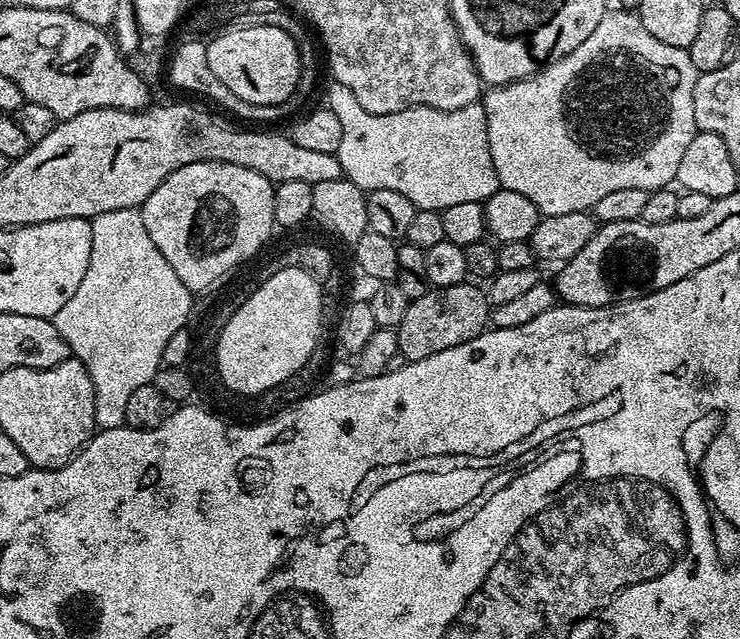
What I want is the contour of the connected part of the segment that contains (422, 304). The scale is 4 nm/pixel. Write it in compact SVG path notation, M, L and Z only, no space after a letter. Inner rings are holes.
M465 282L458 286L432 288L415 297L394 331L399 352L410 361L442 354L442 350L450 350L450 346L462 346L462 342L478 338L478 334L482 334L489 324L490 305L485 289L479 283Z

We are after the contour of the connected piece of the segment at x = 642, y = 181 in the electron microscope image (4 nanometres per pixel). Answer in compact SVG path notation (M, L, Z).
M605 11L602 22L594 26L594 34L590 34L590 38L586 38L586 42L582 42L582 46L578 46L570 54L549 62L545 68L535 72L533 76L527 76L525 80L489 87L482 96L482 105L488 115L490 154L493 156L494 170L497 171L500 187L530 198L530 202L534 202L534 206L538 206L544 216L574 214L595 209L596 204L606 198L606 194L611 194L613 190L627 190L630 186L638 186L638 190L646 190L648 193L669 187L676 179L686 146L690 146L698 131L694 122L694 82L698 73L687 48L666 46L666 42L658 42L658 38L654 38L654 34L650 34L650 30L642 26L635 11L612 11Z

